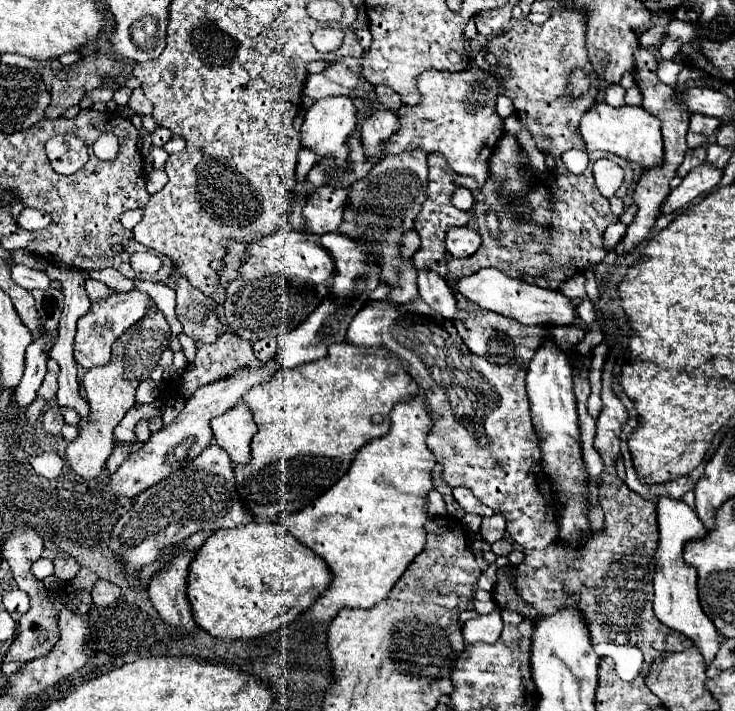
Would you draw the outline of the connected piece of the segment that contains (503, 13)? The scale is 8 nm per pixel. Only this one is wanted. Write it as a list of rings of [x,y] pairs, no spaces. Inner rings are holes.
[[[503,6],[503,8],[497,8],[497,10],[489,10],[489,12],[479,12],[475,16],[475,24],[477,24],[477,30],[479,34],[483,36],[491,36],[491,34],[497,34],[501,32],[507,22],[511,20],[511,6]]]

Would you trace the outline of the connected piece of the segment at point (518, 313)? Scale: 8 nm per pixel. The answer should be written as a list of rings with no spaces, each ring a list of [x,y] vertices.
[[[483,268],[473,276],[461,278],[455,286],[465,298],[473,300],[485,310],[499,312],[503,316],[515,318],[521,324],[535,324],[535,326],[569,326],[577,318],[577,308],[573,306],[571,298],[563,296],[559,290],[545,290],[537,284],[527,284],[517,278],[509,278],[507,274],[499,272],[497,268]]]

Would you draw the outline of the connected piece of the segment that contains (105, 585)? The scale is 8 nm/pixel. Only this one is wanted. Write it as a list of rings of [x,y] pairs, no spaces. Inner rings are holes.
[[[97,580],[93,590],[91,590],[91,596],[93,596],[93,602],[97,606],[109,606],[111,602],[115,602],[121,594],[121,588],[107,582],[107,580]]]

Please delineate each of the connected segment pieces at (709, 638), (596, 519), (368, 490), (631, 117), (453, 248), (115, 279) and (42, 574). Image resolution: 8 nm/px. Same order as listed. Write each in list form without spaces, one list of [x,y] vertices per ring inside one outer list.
[[[655,498],[655,508],[657,508],[657,528],[659,528],[659,544],[655,550],[655,616],[671,630],[677,630],[691,638],[699,648],[701,654],[705,656],[707,664],[715,658],[719,650],[719,638],[713,622],[705,616],[699,596],[697,596],[697,570],[693,566],[687,566],[683,562],[683,550],[689,542],[701,540],[707,536],[707,528],[699,520],[693,508],[689,508],[683,500],[671,500],[671,498]]]
[[[591,506],[591,528],[593,532],[601,532],[605,528],[605,516],[603,516],[603,510],[599,506]]]
[[[419,390],[415,398],[399,402],[391,410],[391,430],[387,436],[369,442],[363,446],[347,474],[331,486],[319,500],[315,500],[299,514],[287,514],[279,522],[305,546],[309,546],[317,556],[323,556],[327,566],[333,572],[333,584],[327,588],[325,594],[317,598],[317,602],[305,612],[307,620],[329,622],[341,608],[371,608],[377,602],[385,600],[395,582],[407,570],[417,554],[425,548],[425,522],[429,520],[427,504],[429,492],[433,490],[431,472],[435,468],[435,454],[425,444],[425,438],[433,426],[433,414],[427,406],[425,390]]]
[[[595,102],[581,118],[581,136],[587,150],[601,150],[617,154],[625,160],[637,162],[643,168],[651,168],[663,162],[663,142],[661,142],[661,122],[647,114],[641,106],[621,106],[613,108],[605,102]]]
[[[455,226],[455,228],[447,230],[445,242],[447,242],[447,250],[451,252],[451,256],[465,258],[465,256],[471,256],[473,252],[477,252],[477,248],[481,246],[481,236],[473,228]]]
[[[103,268],[103,270],[91,270],[91,271],[82,271],[82,274],[85,278],[95,278],[103,284],[107,284],[109,288],[115,288],[119,292],[129,292],[129,290],[134,290],[135,284],[133,280],[123,276],[115,268]]]
[[[41,558],[39,562],[35,562],[35,564],[31,566],[31,574],[35,574],[35,576],[43,582],[47,576],[53,574],[53,562],[47,560],[47,558]]]

